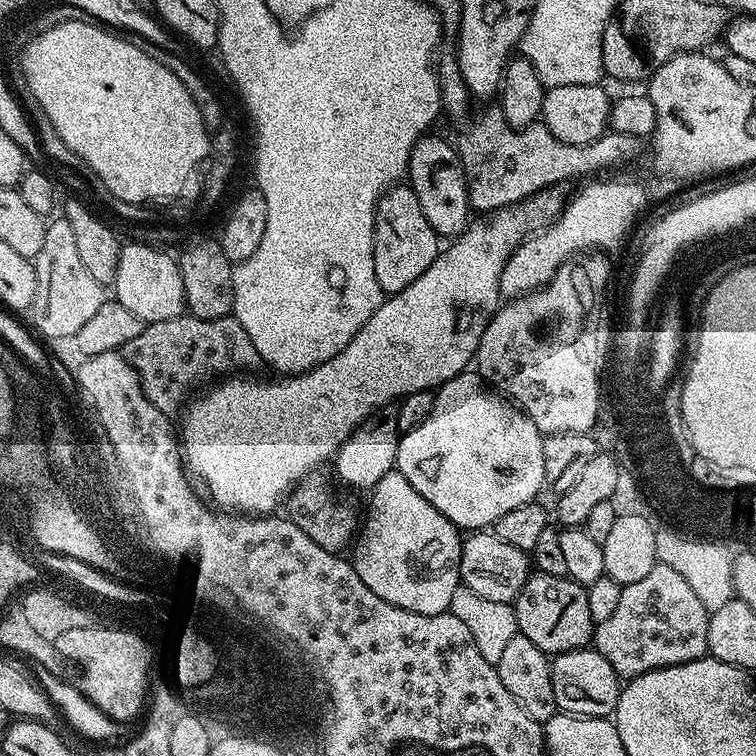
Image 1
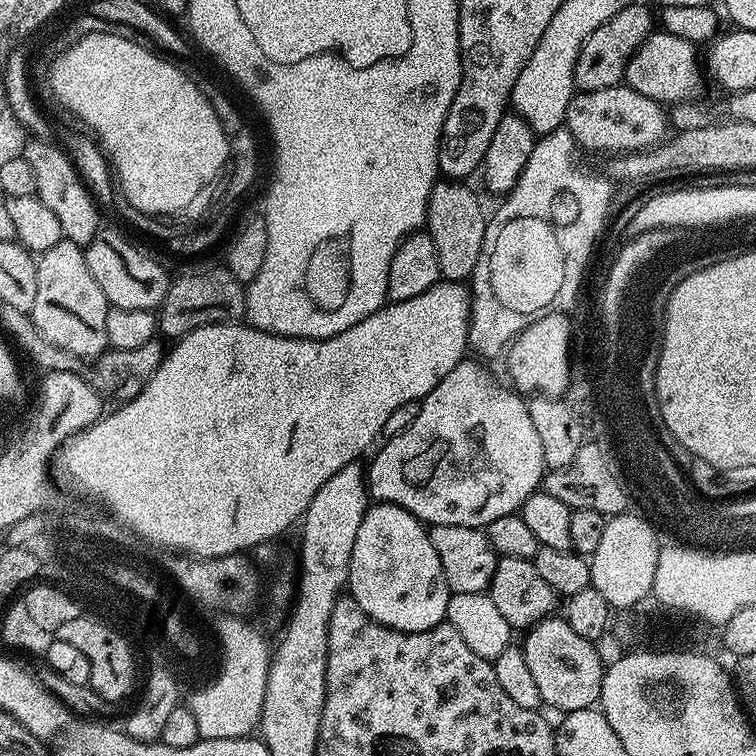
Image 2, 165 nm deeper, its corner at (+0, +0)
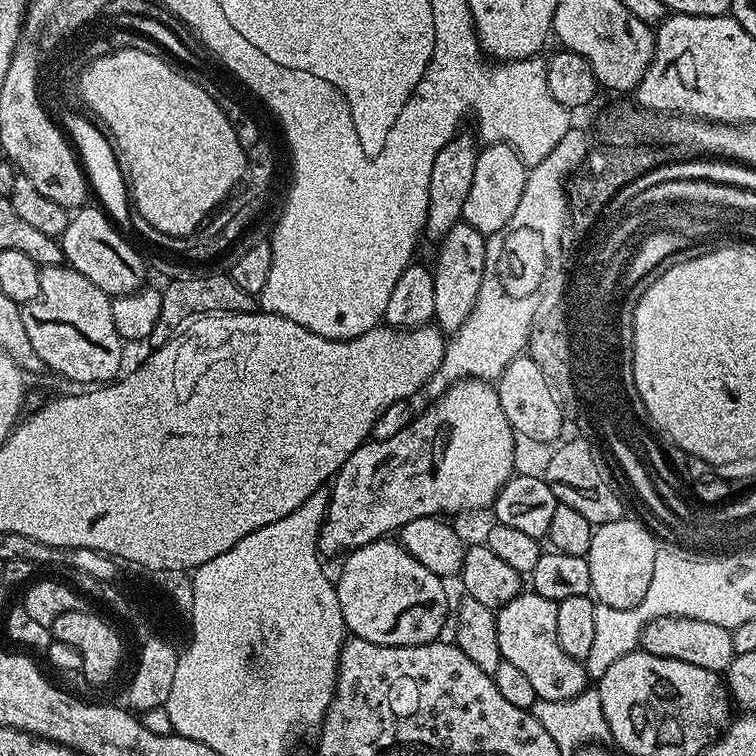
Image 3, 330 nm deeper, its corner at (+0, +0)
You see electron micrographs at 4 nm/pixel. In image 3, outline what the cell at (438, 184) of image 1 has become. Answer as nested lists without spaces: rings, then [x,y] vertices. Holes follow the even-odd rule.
[[[463,222],[454,225],[439,241],[440,250],[434,263],[434,320],[441,332],[455,334],[466,322],[478,302],[478,294],[483,288],[484,275],[490,268],[488,244],[485,233],[474,230],[474,226]]]

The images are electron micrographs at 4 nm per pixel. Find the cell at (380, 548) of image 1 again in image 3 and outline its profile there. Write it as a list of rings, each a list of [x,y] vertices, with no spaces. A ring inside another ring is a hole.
[[[385,538],[383,540],[375,540],[361,548],[351,549],[343,557],[344,565],[340,568],[340,577],[335,577],[336,593],[338,594],[338,606],[342,606],[342,618],[344,619],[344,627],[349,633],[358,638],[362,638],[366,642],[374,642],[382,644],[385,648],[401,648],[402,646],[410,646],[411,644],[429,644],[431,640],[437,639],[441,635],[440,632],[444,628],[444,623],[449,623],[450,608],[448,612],[448,596],[444,593],[445,581],[441,577],[435,576],[430,570],[426,570],[426,566],[422,566],[422,562],[418,562],[418,558],[414,558],[406,551],[403,544],[396,538]]]

